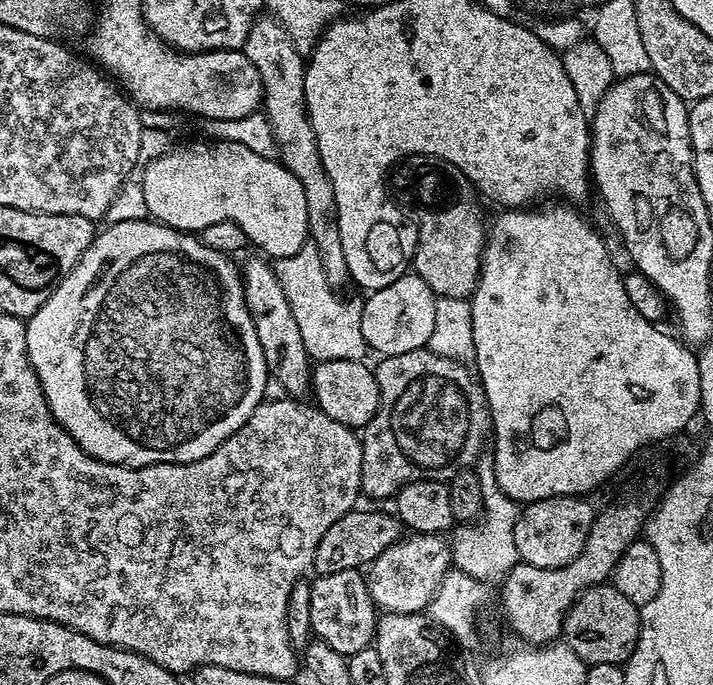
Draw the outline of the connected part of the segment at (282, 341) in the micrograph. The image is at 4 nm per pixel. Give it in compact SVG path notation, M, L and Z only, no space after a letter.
M259 259L242 264L242 279L248 313L254 322L254 330L258 330L262 358L266 358L269 377L282 382L289 397L307 397L312 390L313 361L306 350L306 342L302 342L302 333L298 331L294 310L290 310L290 302L278 282L275 267L267 259Z

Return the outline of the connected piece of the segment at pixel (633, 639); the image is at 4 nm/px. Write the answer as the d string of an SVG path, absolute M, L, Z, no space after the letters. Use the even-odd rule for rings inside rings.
M610 582L593 584L580 593L570 611L564 616L563 643L587 665L623 665L627 663L637 644L640 633L639 609L639 605L619 593Z

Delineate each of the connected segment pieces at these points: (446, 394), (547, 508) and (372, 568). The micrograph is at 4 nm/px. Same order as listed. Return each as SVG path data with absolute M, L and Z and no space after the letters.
M428 347L410 350L410 354L394 354L385 356L379 361L380 365L375 365L374 371L376 381L380 387L380 397L378 398L378 410L374 418L362 430L362 474L360 475L360 490L366 497L372 500L384 500L395 497L400 488L416 480L453 480L458 473L471 469L476 461L480 459L485 451L484 439L490 436L490 417L488 414L488 399L484 396L484 387L480 385L479 379L474 375L473 369L467 363L450 358L442 358L434 354Z
M555 496L523 505L514 526L514 546L518 546L521 561L539 568L561 568L574 562L582 554L598 515L590 501L582 496Z
M408 534L383 550L367 566L368 594L381 613L414 616L423 613L431 605L432 595L451 568L452 550L449 541L443 535Z

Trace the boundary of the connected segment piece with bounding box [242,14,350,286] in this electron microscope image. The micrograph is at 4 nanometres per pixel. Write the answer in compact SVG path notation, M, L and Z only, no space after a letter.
M272 14L257 16L250 26L250 34L246 34L242 51L246 58L250 58L250 62L254 62L258 78L262 78L262 111L276 135L278 159L286 170L290 170L290 174L294 174L294 178L298 178L298 182L302 182L306 190L308 235L320 252L324 272L333 285L347 285L350 277L346 254L342 254L342 234L338 234L334 186L330 186L330 178L322 166L318 142L314 138L314 130L308 121L308 108L304 104L305 57L295 49L290 34Z

